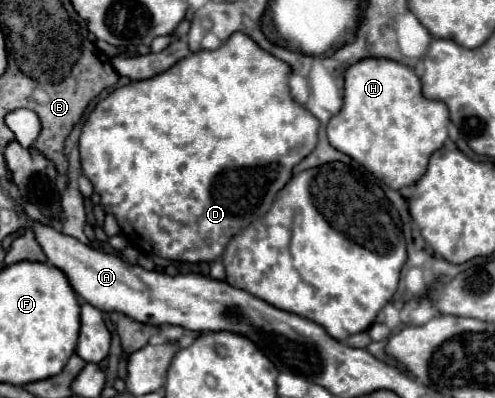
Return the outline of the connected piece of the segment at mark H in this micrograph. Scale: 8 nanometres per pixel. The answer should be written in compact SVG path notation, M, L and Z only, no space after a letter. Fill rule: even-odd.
M367 57L347 69L343 109L331 117L327 125L327 137L335 149L363 163L365 169L369 169L377 179L385 181L391 189L401 189L405 185L413 185L425 175L431 153L441 149L449 139L449 123L451 119L447 105L443 101L427 99L423 95L421 79L411 67L393 59Z

